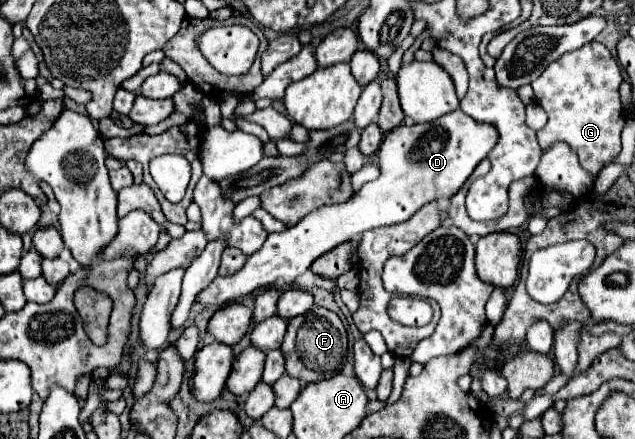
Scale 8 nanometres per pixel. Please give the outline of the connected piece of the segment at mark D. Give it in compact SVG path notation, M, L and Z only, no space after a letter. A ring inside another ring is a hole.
M456 109L454 113L430 123L412 127L398 125L384 137L378 149L380 177L376 181L366 183L342 205L316 209L284 233L270 233L264 245L248 257L246 267L234 275L218 275L204 291L200 291L198 301L204 307L224 307L226 303L234 303L260 287L290 287L294 279L302 275L320 255L328 253L340 243L352 241L368 229L390 227L408 221L428 201L450 199L472 175L474 167L488 157L496 141L498 133L492 129L492 125L480 125L462 109Z

